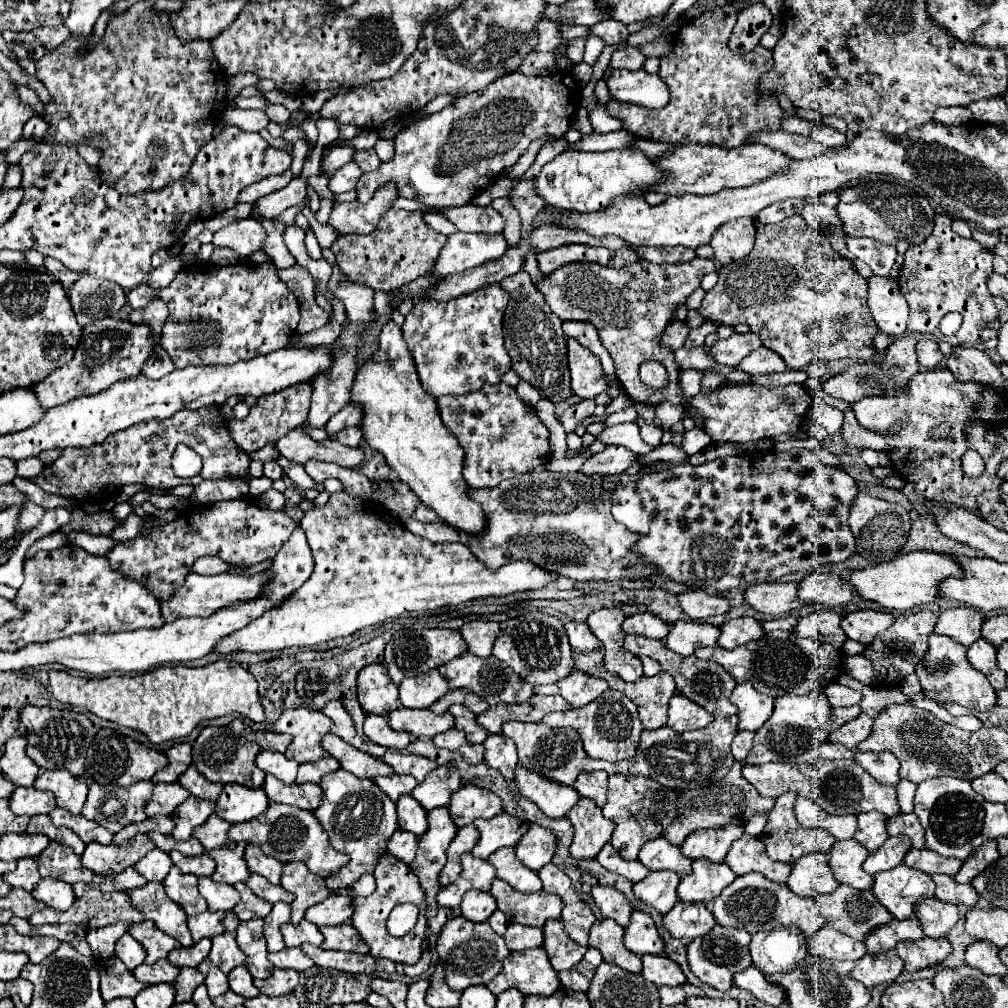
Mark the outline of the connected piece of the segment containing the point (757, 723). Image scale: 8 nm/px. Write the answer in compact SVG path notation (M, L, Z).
M740 683L730 695L732 705L738 709L738 727L756 731L772 715L772 697L758 693L750 683Z

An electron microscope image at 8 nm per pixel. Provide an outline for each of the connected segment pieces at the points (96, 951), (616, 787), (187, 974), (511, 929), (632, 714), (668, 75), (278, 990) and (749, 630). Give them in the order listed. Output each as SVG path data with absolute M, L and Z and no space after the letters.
M116 923L100 929L90 929L88 931L88 945L92 949L92 955L96 959L108 959L114 955L114 945L116 941L128 931L126 923Z
M612 775L608 781L608 801L602 807L604 817L612 819L616 823L616 829L612 833L612 847L628 861L638 857L638 851L642 845L650 839L656 839L662 835L664 825L670 825L676 815L676 791L660 787L656 781L646 777L632 777L632 775Z
M192 967L180 969L180 975L178 975L176 981L172 983L174 989L176 989L176 1001L178 1001L178 1003L190 1001L194 989L196 989L200 983L204 983L204 975L202 975L198 969L192 969Z
M510 923L504 941L510 951L524 951L524 949L540 947L544 941L544 933L538 927L524 927L518 923Z
M608 689L602 693L602 697L598 697L596 701L588 703L586 707L580 709L570 709L568 713L550 713L542 719L548 727L554 729L576 729L580 733L584 751L592 757L592 759L606 759L606 761L622 761L632 757L632 753L636 753L636 745L642 733L642 723L636 711L636 705L622 693Z
M726 5L722 9L714 9L710 13L702 13L696 19L690 19L684 29L680 29L674 51L660 61L660 79L670 89L670 101L664 109L642 109L634 107L622 101L612 99L606 105L606 111L610 117L616 117L622 121L624 129L634 133L640 139L650 139L658 143L700 143L700 145L718 145L726 149L734 149L740 145L750 143L760 131L778 131L782 113L780 105L774 99L760 99L758 95L758 77L774 67L772 61L772 49L766 49L758 45L754 51L738 55L728 49L728 39L736 23L738 9L734 5Z
M274 969L272 977L268 979L254 979L254 985L260 989L260 993L268 997L278 997L292 993L298 985L298 973L292 969Z
M746 617L746 619L730 619L728 623L724 623L720 627L720 639L716 641L718 647L724 647L724 649L736 649L740 645L746 645L750 641L756 641L764 635L764 629L762 625L752 619L752 617Z

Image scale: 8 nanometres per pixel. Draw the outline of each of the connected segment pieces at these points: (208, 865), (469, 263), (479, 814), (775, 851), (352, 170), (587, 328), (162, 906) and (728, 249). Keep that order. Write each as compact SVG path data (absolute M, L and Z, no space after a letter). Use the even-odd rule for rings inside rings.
M172 851L170 857L172 857L174 865L180 871L190 873L190 875L196 875L196 877L210 877L214 873L214 869L216 869L216 863L206 853L200 855L200 857L188 857L188 855L182 855L178 851Z
M454 233L448 237L444 249L436 257L430 271L434 277L448 277L464 273L466 269L478 267L486 261L500 259L506 253L506 241L502 235L488 233Z
M464 785L452 793L450 815L458 827L470 825L474 819L492 819L502 813L502 799L490 789Z
M784 793L776 799L776 805L772 807L772 813L768 813L768 823L764 827L764 833L760 835L762 841L766 843L766 853L770 859L774 861L782 861L792 865L796 859L800 859L806 853L830 853L832 843L836 841L828 831L824 829L804 829L798 825L796 817L794 817L794 803L796 803L798 795L796 793Z
M354 161L342 165L340 169L336 169L336 173L330 177L330 183L328 183L328 189L338 195L338 193L344 193L344 191L352 191L356 187L356 181L360 179L362 171L358 169L358 165Z
M564 321L564 323L562 323L562 329L564 329L564 335L566 335L566 337L576 339L580 345L584 345L586 349L590 349L590 351L602 361L602 367L604 367L606 375L614 375L612 357L610 357L610 353L604 349L604 345L600 343L600 337L598 337L598 331L596 331L594 325L582 323L582 321Z
M148 883L144 887L132 889L130 897L132 905L144 913L146 919L154 921L158 929L180 941L180 945L190 947L194 943L186 925L186 913L166 895L162 883Z
M736 219L730 221L728 225L722 225L712 235L710 241L714 249L714 257L722 265L748 257L748 253L754 247L754 235L756 235L756 225L752 219Z

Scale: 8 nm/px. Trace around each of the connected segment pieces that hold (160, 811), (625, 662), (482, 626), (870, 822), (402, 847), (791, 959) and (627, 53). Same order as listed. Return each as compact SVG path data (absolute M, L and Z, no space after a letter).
M158 783L154 785L154 795L146 805L146 815L150 819L158 815L172 815L174 809L188 797L190 793L182 789L178 783Z
M606 607L590 613L586 619L592 633L604 643L604 662L608 671L626 682L634 682L643 675L640 659L624 651L624 631L620 629L624 613L618 607Z
M470 621L460 627L460 635L468 643L468 651L478 657L490 657L492 643L498 637L498 623L490 621Z
M876 811L860 813L858 815L858 829L856 829L854 839L862 847L866 847L868 851L876 851L888 839L886 817L882 813L876 813Z
M396 829L396 833L388 841L388 853L394 855L396 859L404 861L406 865L410 865L412 857L416 855L416 845L418 845L416 835L402 831L402 829Z
M780 927L752 935L750 955L762 973L786 973L808 953L806 935L796 927Z
M620 47L612 53L612 61L610 61L610 67L612 69L628 69L628 71L638 71L644 67L644 61L646 57L640 53L640 49L636 47Z

